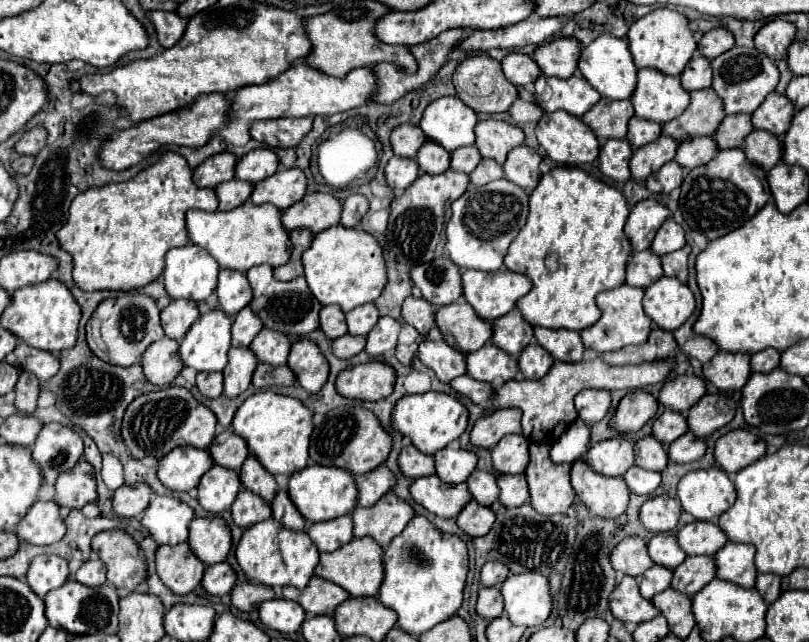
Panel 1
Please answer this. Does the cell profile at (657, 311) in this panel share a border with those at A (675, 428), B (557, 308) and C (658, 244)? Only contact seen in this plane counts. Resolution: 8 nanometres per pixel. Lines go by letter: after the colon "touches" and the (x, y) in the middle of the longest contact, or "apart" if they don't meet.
A: apart
B: apart
C: apart

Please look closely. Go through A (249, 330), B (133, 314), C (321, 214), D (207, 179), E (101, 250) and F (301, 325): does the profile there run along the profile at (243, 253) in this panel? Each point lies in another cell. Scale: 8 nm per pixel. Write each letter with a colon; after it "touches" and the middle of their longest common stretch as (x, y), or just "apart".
A: apart
B: apart
C: touches (282, 223)
D: apart
E: touches (185, 219)
F: touches (266, 264)

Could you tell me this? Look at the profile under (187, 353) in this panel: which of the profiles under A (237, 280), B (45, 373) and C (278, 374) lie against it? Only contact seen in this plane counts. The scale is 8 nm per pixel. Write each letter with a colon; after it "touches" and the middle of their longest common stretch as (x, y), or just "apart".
A: touches (224, 312)
B: apart
C: apart

